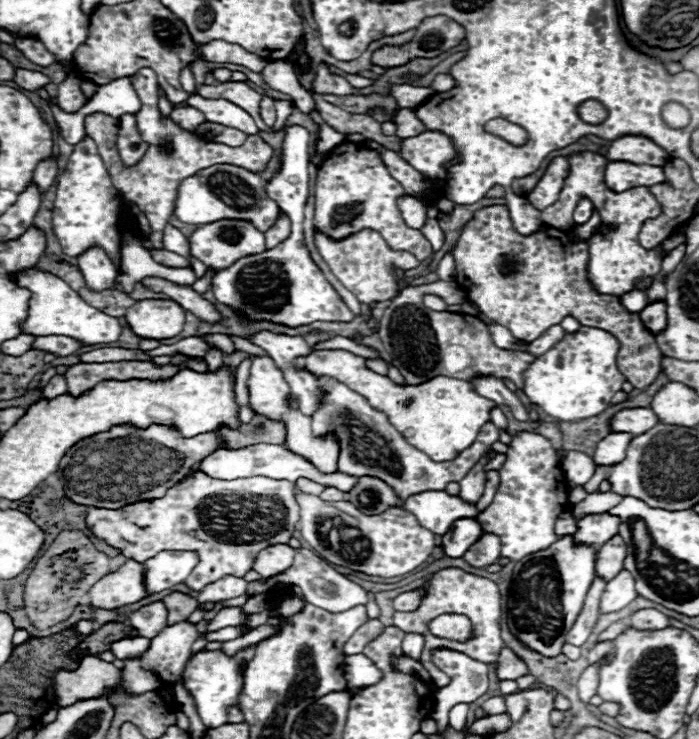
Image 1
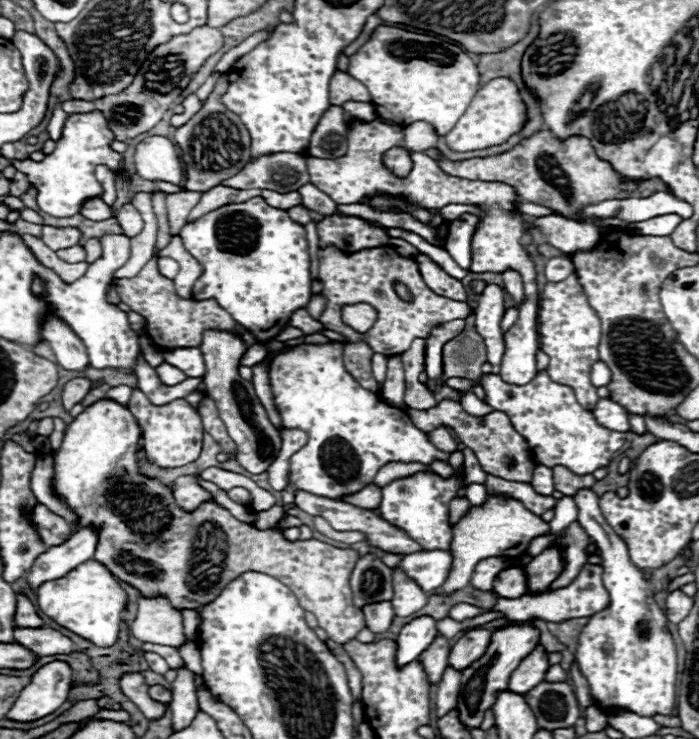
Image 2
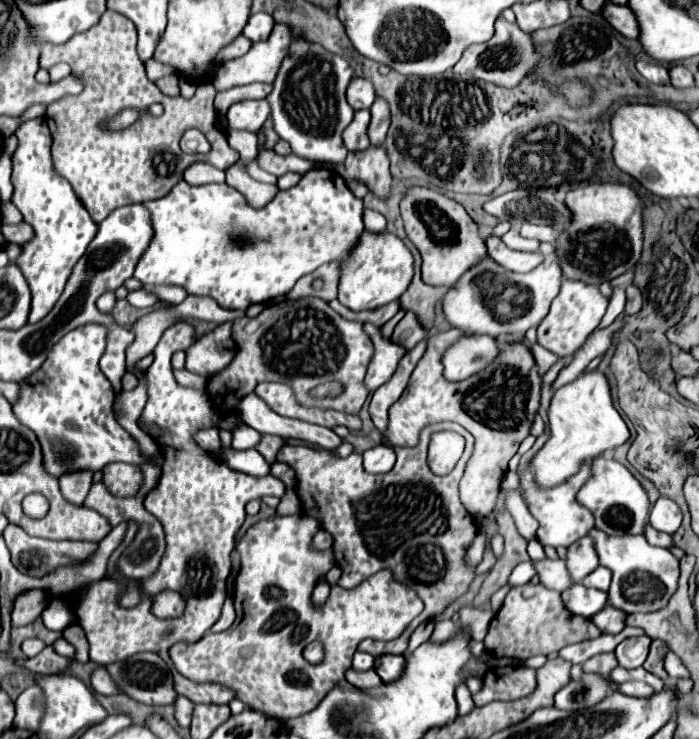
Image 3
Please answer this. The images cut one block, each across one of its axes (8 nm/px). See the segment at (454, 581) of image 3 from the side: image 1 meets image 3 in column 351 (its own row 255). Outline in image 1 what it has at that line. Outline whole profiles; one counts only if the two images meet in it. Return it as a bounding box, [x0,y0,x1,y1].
[454,206,662,388]

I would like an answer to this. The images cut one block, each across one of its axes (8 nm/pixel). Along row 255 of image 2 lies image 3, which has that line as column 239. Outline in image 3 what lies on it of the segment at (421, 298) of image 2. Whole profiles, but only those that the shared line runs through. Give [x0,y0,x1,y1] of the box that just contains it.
[208,298,374,412]

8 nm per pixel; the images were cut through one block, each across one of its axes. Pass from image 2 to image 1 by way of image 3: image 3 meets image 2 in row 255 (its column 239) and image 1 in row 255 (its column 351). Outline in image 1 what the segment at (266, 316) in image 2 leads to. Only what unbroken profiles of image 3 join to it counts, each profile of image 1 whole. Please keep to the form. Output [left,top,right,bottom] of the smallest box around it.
[188,218,266,274]

